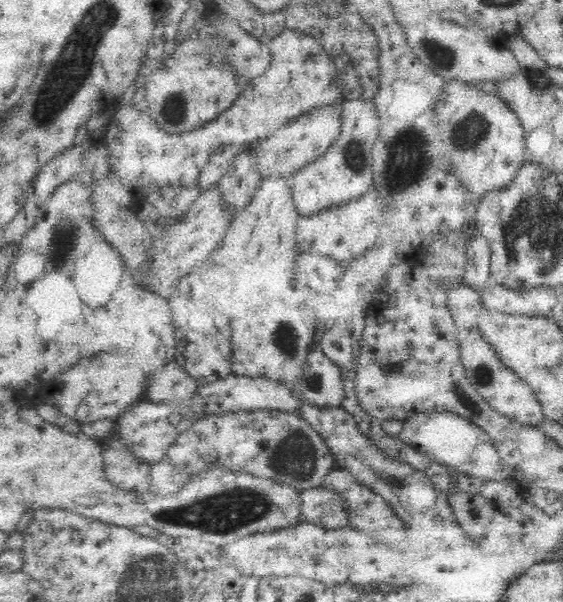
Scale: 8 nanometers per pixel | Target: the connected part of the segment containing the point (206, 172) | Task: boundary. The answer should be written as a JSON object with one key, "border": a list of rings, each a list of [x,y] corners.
{"border":[[[227,144],[215,150],[215,154],[209,158],[209,162],[205,164],[199,173],[198,190],[203,192],[217,187],[222,176],[225,176],[227,170],[231,168],[237,152],[241,152],[247,147],[237,144]]]}

